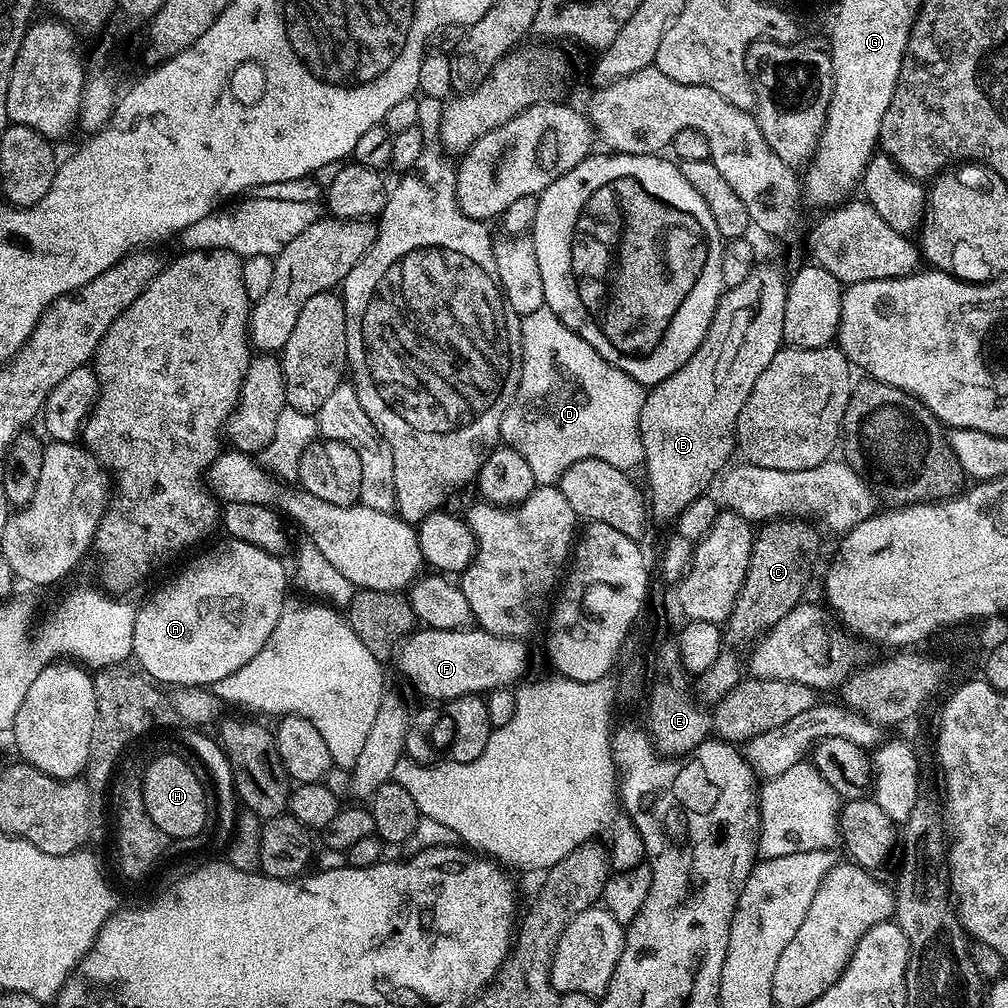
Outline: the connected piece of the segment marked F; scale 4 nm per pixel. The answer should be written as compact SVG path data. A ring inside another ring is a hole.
M416 630L411 633L412 640L405 639L398 655L395 657L400 672L424 696L470 696L477 690L491 690L507 685L508 680L519 681L524 667L528 664L528 652L525 645L519 641L501 640L493 638L489 632L483 630L457 630L454 632L438 632L435 630Z

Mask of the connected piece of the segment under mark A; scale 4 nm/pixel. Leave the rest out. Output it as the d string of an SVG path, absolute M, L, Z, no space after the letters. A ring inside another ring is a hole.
M224 538L221 544L216 544L213 548L208 548L205 552L200 552L169 584L164 584L161 588L156 588L141 604L136 608L136 617L134 618L134 642L132 643L132 656L137 660L139 671L147 676L149 680L157 685L164 684L184 684L185 689L198 688L201 686L214 686L222 678L236 672L250 660L258 650L270 638L274 626L278 626L278 618L284 613L286 601L284 595L288 592L288 580L290 584L290 572L284 569L284 564L280 561L281 557L275 552L268 552L250 541L233 538Z

